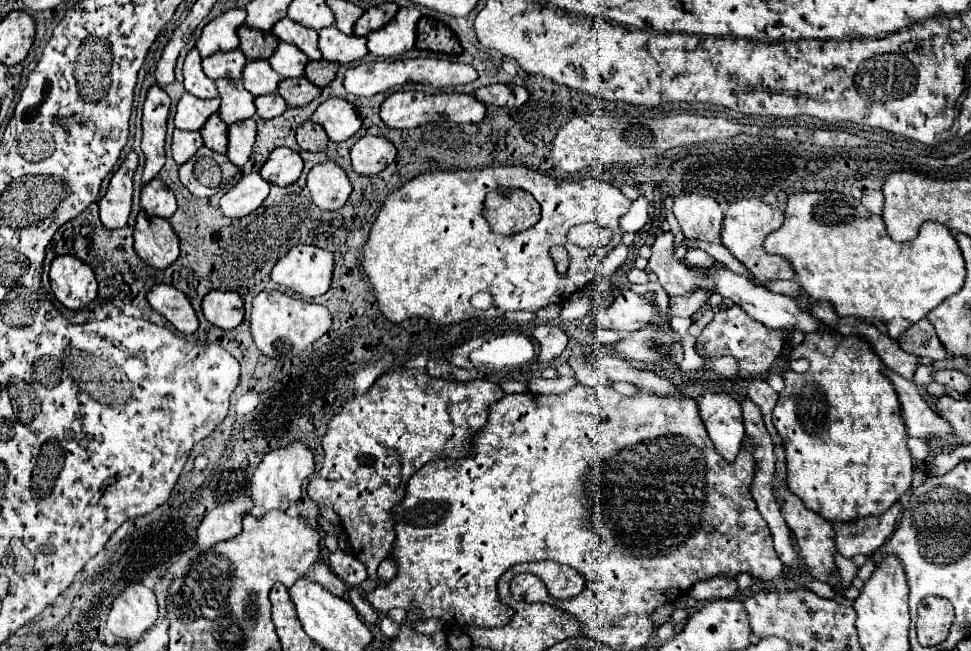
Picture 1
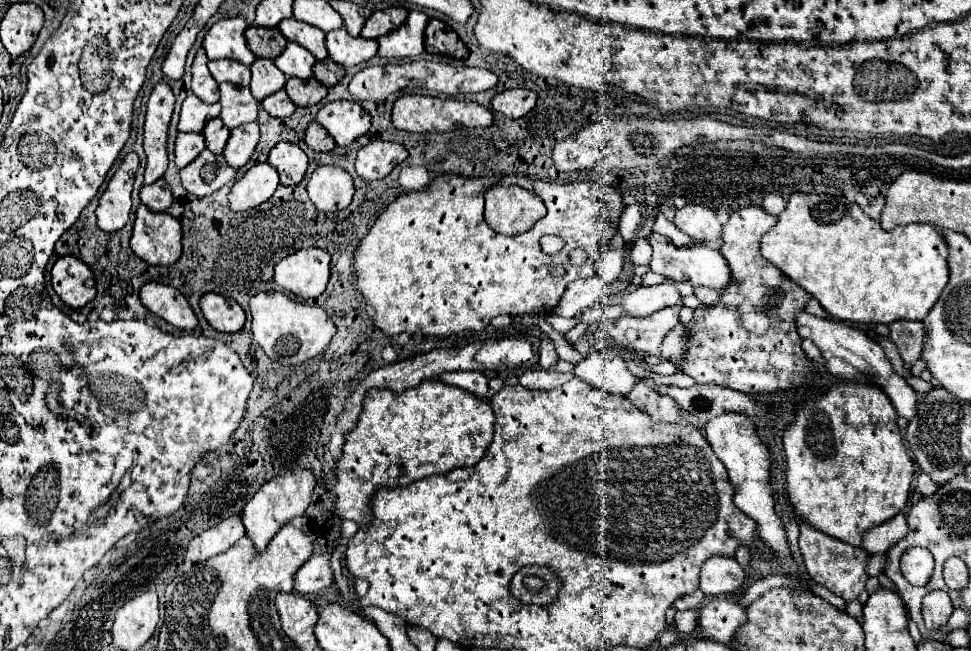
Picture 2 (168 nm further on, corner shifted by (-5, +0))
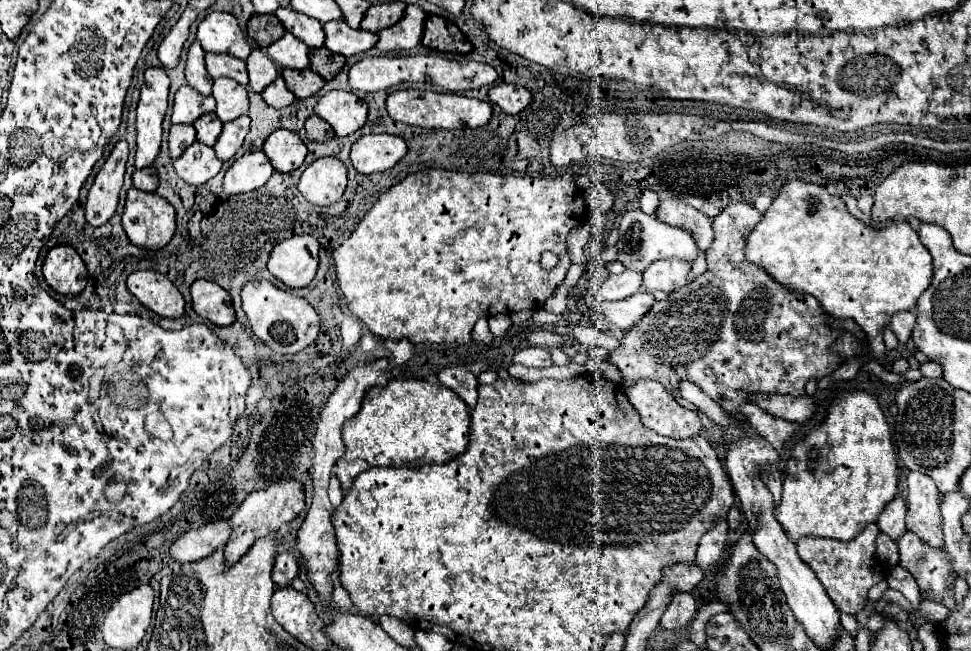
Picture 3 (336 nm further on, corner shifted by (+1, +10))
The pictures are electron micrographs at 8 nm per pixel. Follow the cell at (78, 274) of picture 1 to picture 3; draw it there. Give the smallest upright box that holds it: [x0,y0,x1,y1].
[44,246,88,294]

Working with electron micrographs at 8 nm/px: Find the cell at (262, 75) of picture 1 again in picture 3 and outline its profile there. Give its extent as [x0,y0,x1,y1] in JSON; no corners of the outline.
[246,48,278,92]

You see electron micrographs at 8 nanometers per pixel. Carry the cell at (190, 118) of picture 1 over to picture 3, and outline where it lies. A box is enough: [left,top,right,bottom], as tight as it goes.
[172,86,216,124]

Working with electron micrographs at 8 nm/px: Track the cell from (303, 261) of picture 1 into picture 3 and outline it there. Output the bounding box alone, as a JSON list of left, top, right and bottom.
[268,236,320,288]

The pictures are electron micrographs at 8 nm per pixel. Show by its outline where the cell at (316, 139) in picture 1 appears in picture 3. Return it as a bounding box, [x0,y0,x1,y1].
[306,114,334,142]

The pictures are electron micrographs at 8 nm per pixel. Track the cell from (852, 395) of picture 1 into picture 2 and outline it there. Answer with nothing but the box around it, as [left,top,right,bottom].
[784,382,914,546]

